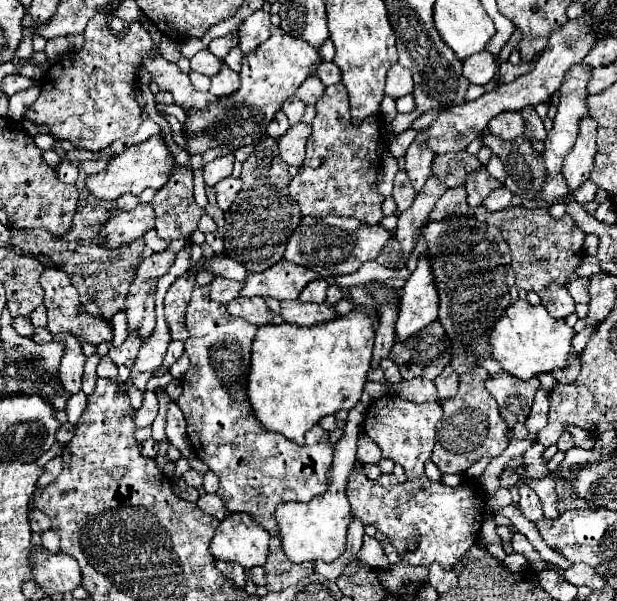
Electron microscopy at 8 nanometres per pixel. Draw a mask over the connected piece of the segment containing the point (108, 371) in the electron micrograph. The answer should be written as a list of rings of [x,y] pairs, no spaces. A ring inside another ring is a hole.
[[[104,356],[98,364],[98,376],[104,376],[104,378],[114,378],[118,380],[118,368],[114,362],[110,362],[108,356]]]

